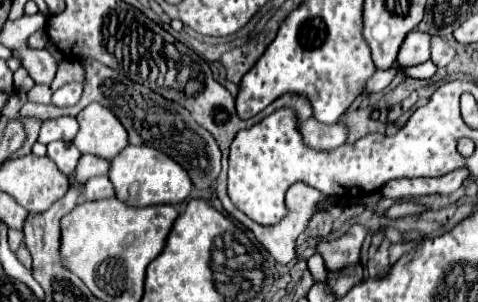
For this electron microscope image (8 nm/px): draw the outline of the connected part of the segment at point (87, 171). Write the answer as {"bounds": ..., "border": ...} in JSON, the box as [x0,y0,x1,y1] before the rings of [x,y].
{"bounds":[74,155,110,183],"border":[[[82,155],[80,165],[76,167],[74,177],[76,177],[80,183],[86,183],[90,177],[108,175],[108,169],[110,169],[110,161],[100,159],[100,157],[96,157],[96,155]]]}

